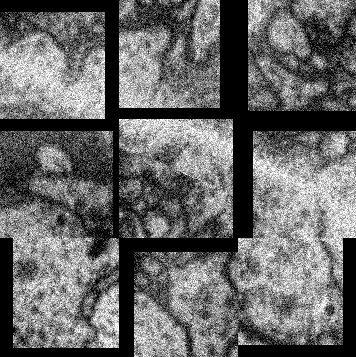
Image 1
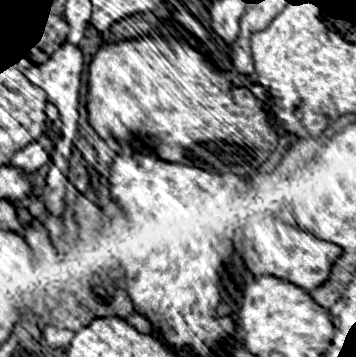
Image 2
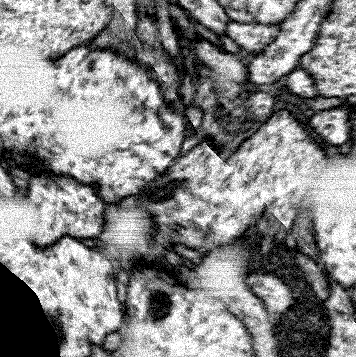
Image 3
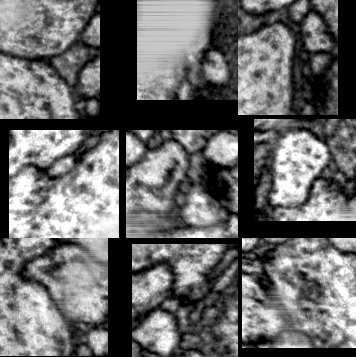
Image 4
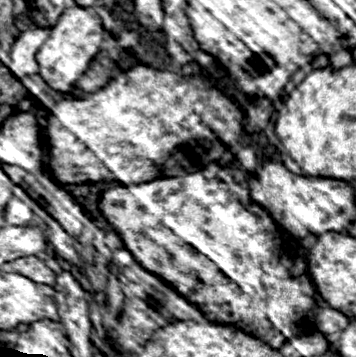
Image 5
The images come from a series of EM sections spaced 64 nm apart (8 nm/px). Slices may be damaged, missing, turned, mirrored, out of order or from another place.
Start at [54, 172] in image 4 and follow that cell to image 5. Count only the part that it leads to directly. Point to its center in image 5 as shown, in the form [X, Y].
[339, 60]

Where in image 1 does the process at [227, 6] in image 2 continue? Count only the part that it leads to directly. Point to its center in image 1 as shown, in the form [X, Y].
[51, 159]

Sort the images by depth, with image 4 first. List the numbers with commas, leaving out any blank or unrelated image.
4, 1, 3, 5, 2

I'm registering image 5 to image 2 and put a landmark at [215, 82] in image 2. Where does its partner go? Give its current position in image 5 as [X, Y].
[165, 74]

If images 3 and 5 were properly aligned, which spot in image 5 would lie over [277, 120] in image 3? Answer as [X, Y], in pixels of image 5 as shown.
[58, 182]

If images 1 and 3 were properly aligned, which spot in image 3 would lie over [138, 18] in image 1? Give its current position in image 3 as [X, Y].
[316, 120]

